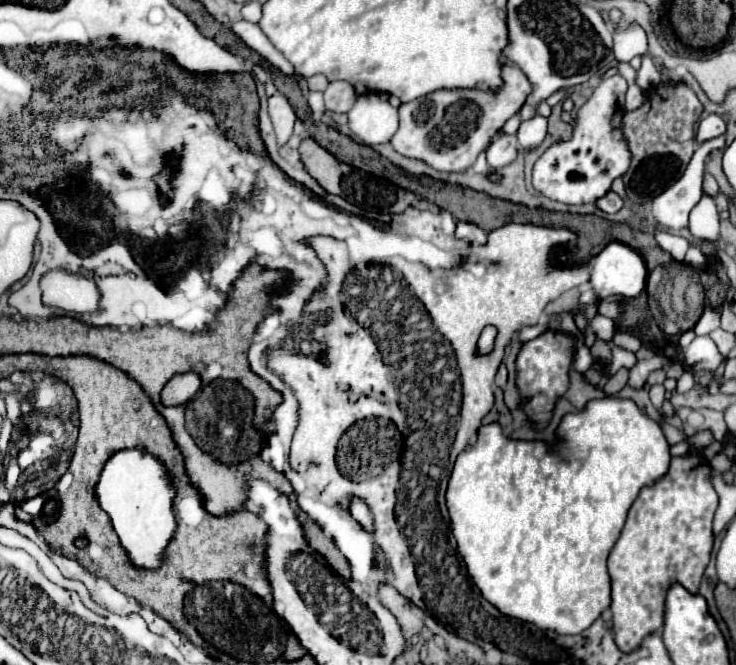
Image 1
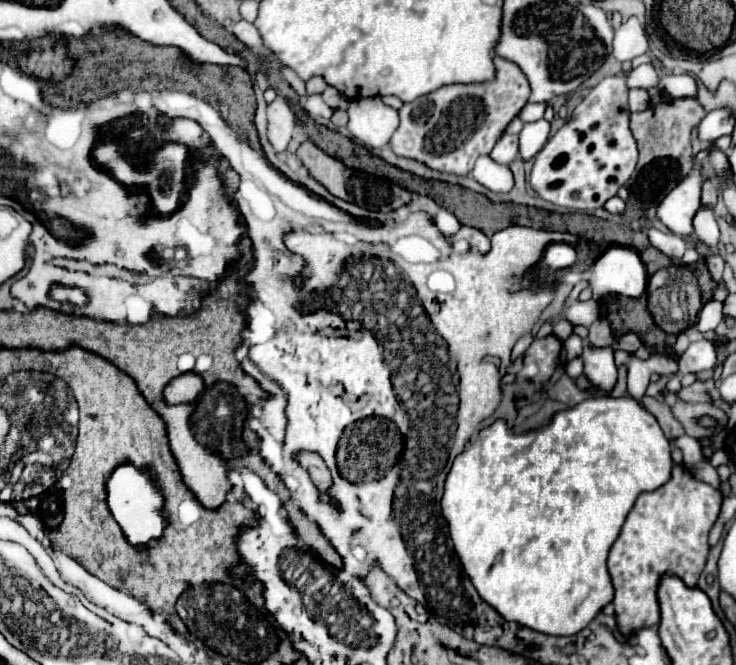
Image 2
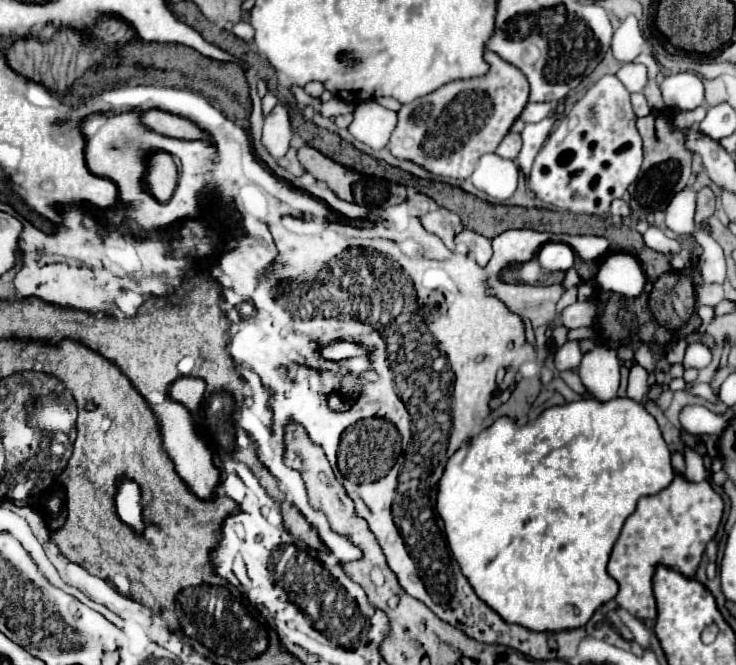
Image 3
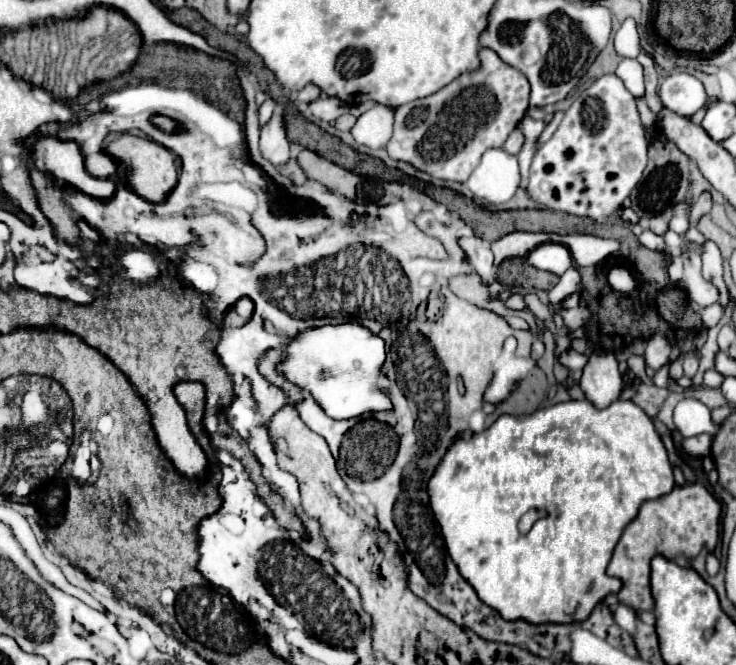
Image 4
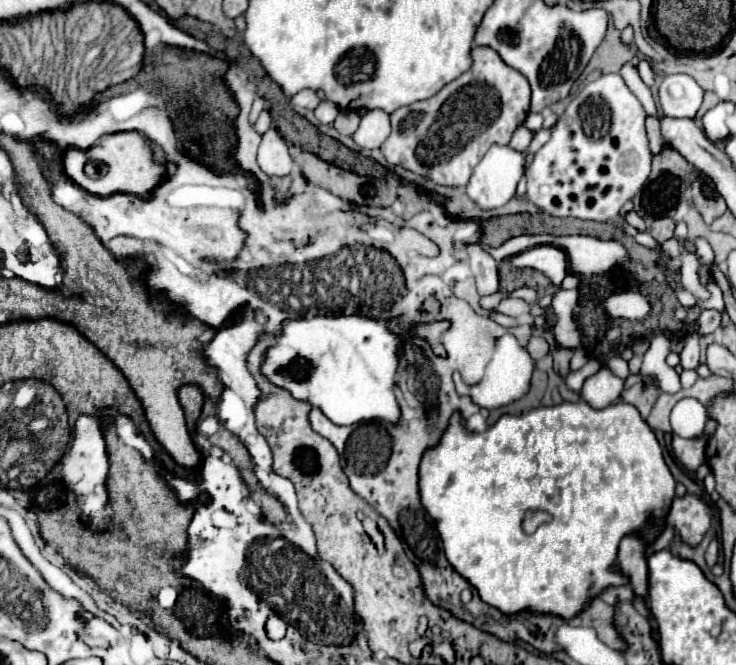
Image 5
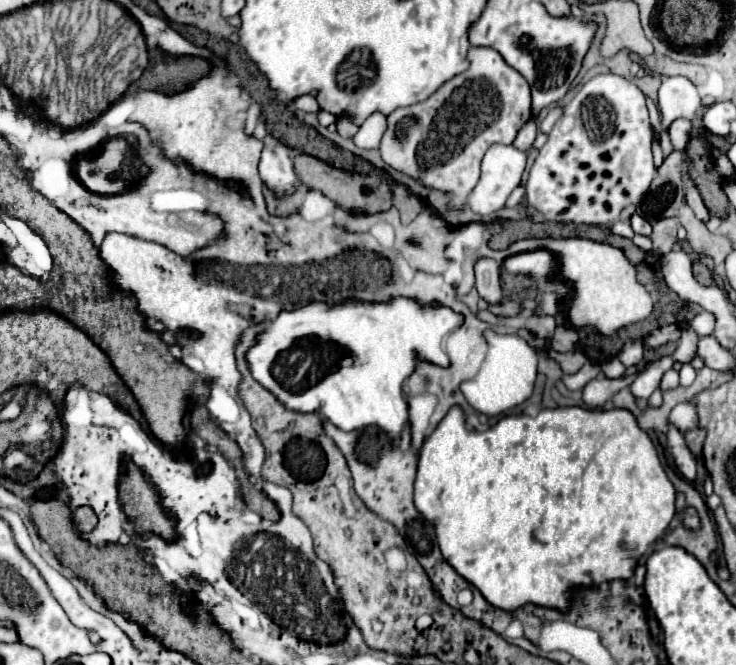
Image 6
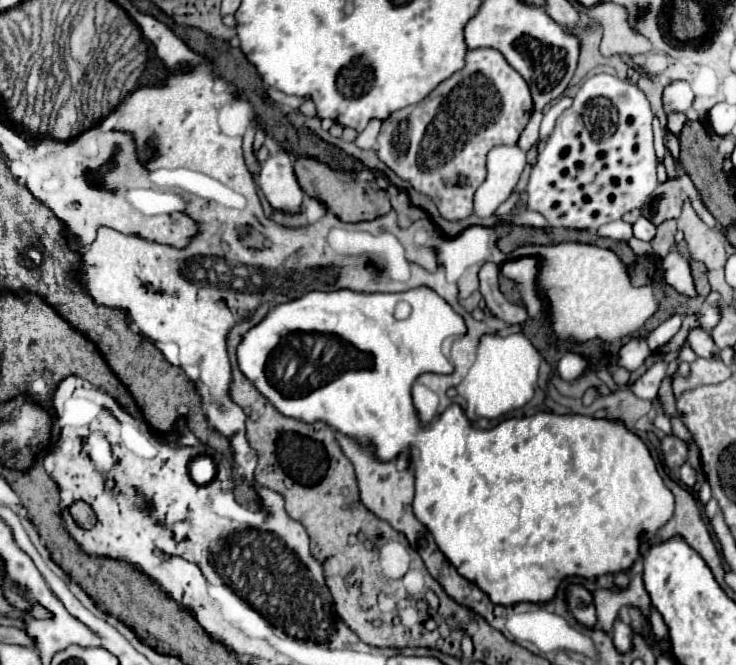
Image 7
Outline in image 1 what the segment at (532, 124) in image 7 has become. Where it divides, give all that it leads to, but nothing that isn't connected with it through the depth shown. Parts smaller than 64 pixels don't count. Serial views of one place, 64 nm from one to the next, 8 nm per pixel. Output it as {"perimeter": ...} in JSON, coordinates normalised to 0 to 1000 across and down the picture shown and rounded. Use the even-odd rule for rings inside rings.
{"perimeter":[[[682,202],[674,214],[668,214],[663,220],[663,247],[668,253],[682,253],[682,250],[690,250],[698,238],[701,238],[701,229],[704,229],[704,211],[701,208],[693,208],[690,202]]]}

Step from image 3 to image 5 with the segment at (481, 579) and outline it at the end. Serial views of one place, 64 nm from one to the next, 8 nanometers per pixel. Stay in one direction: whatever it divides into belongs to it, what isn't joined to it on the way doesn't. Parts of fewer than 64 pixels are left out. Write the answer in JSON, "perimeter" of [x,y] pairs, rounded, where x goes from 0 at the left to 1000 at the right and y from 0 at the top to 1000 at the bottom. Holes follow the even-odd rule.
{"perimeter":[[[764,605],[755,611],[745,611],[745,614],[728,614],[717,623],[707,623],[707,626],[696,626],[696,623],[685,623],[671,641],[666,641],[658,650],[633,650],[625,623],[620,620],[611,632],[609,647],[603,650],[598,668],[587,677],[582,677],[573,689],[571,698],[571,752],[573,761],[582,767],[582,773],[592,782],[592,794],[603,821],[603,833],[609,839],[609,845],[617,851],[617,857],[622,863],[628,863],[652,893],[652,899],[682,917],[682,923],[696,926],[704,923],[709,917],[726,917],[726,923],[750,923],[750,926],[761,926],[766,932],[774,932],[780,926],[785,926],[813,893],[818,893],[823,884],[829,881],[851,881],[853,869],[845,863],[834,863],[829,860],[829,851],[837,845],[837,830],[840,830],[840,818],[845,812],[845,806],[878,791],[878,812],[886,815],[902,794],[902,773],[916,749],[916,719],[902,695],[899,686],[899,671],[891,662],[891,653],[886,650],[883,638],[872,629],[872,623],[867,620],[864,611],[853,608],[853,605],[837,605],[821,617],[807,617],[799,605]],[[717,767],[739,767],[745,773],[750,773],[750,785],[731,791],[731,797],[726,803],[712,803],[709,800],[709,779]]]}

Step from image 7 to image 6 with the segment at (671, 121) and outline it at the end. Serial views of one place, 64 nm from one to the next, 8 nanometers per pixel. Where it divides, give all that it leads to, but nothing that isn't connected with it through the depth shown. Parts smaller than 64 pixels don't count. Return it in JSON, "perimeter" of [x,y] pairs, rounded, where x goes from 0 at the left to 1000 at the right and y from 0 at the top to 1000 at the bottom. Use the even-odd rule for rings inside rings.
{"perimeter":[[[921,177],[910,186],[908,205],[910,205],[910,214],[918,226],[932,229],[932,214],[938,214],[938,208],[943,208],[943,186],[938,180]]]}

